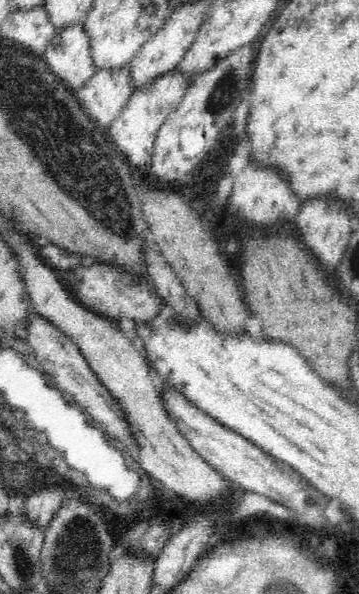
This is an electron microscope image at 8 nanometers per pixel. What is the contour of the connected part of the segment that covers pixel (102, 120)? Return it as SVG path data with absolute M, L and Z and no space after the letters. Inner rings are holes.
M130 65L123 68L101 68L73 94L86 114L100 127L107 127L125 108L134 92Z

